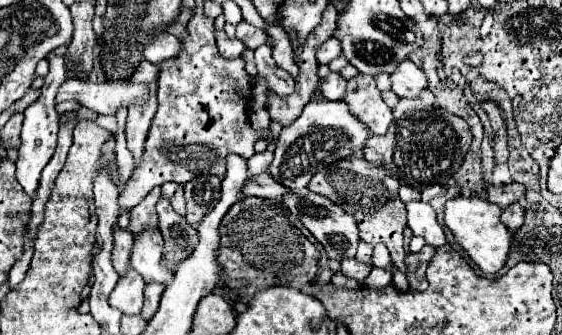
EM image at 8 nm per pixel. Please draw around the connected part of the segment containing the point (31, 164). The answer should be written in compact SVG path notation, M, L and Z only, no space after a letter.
M50 52L46 59L49 62L49 72L44 77L44 85L42 86L42 94L36 102L32 102L26 110L24 110L24 126L22 126L22 146L18 152L18 162L16 162L16 180L22 184L26 194L34 194L38 188L38 180L40 180L40 172L44 168L44 164L48 164L48 160L52 158L52 152L56 148L56 134L58 134L58 112L56 112L56 92L58 87L66 80L66 70L63 56L56 56L54 52Z

